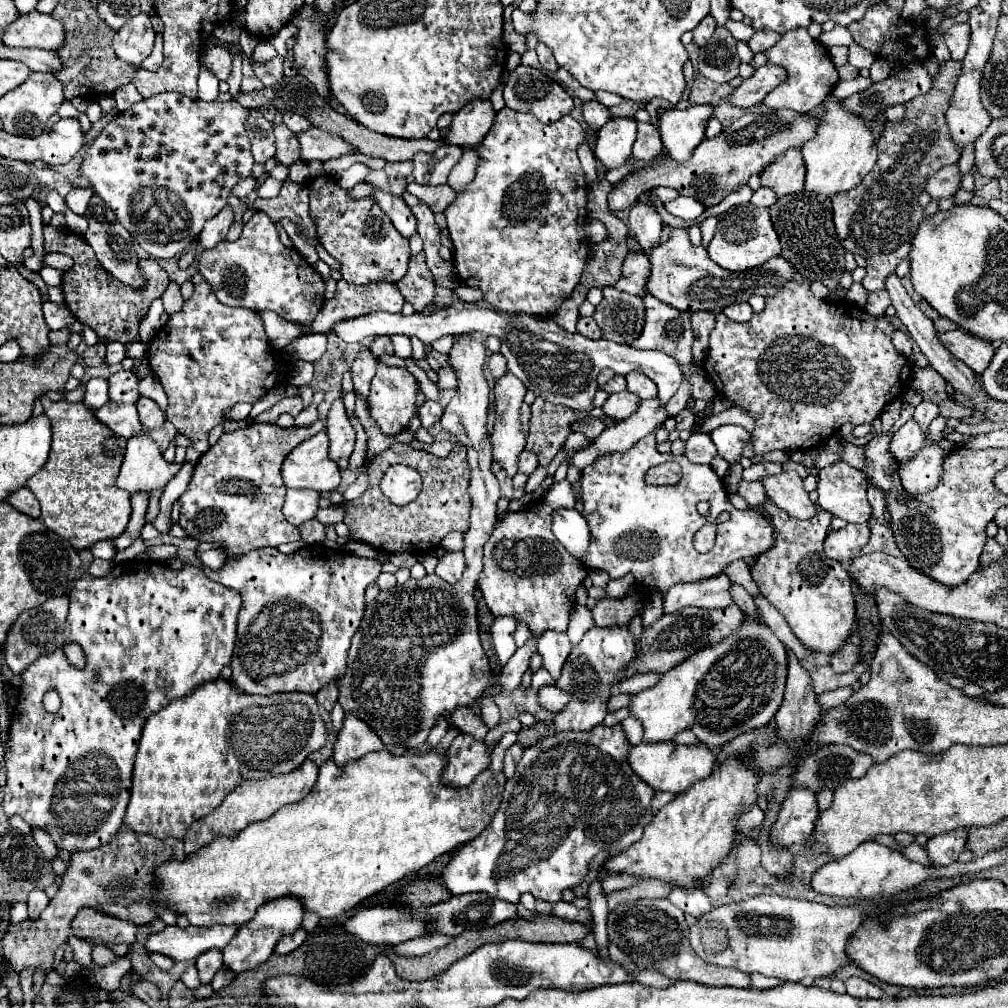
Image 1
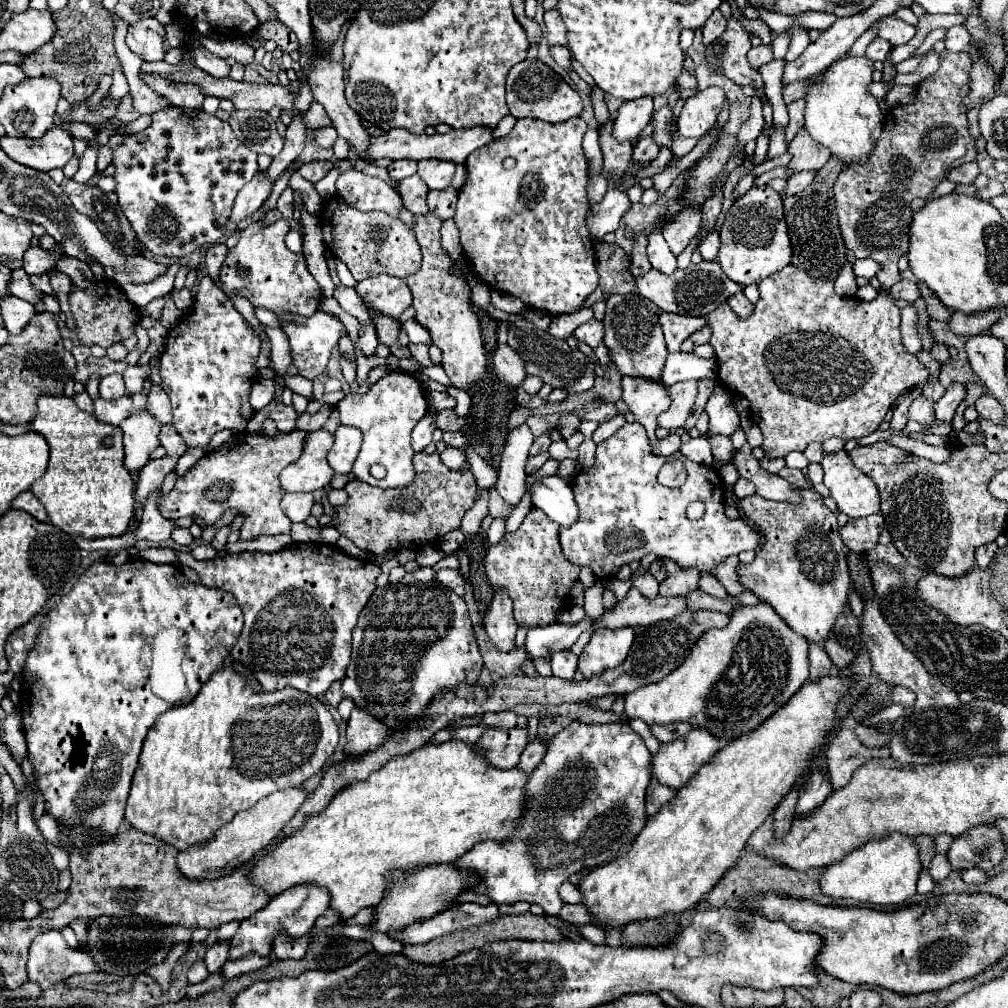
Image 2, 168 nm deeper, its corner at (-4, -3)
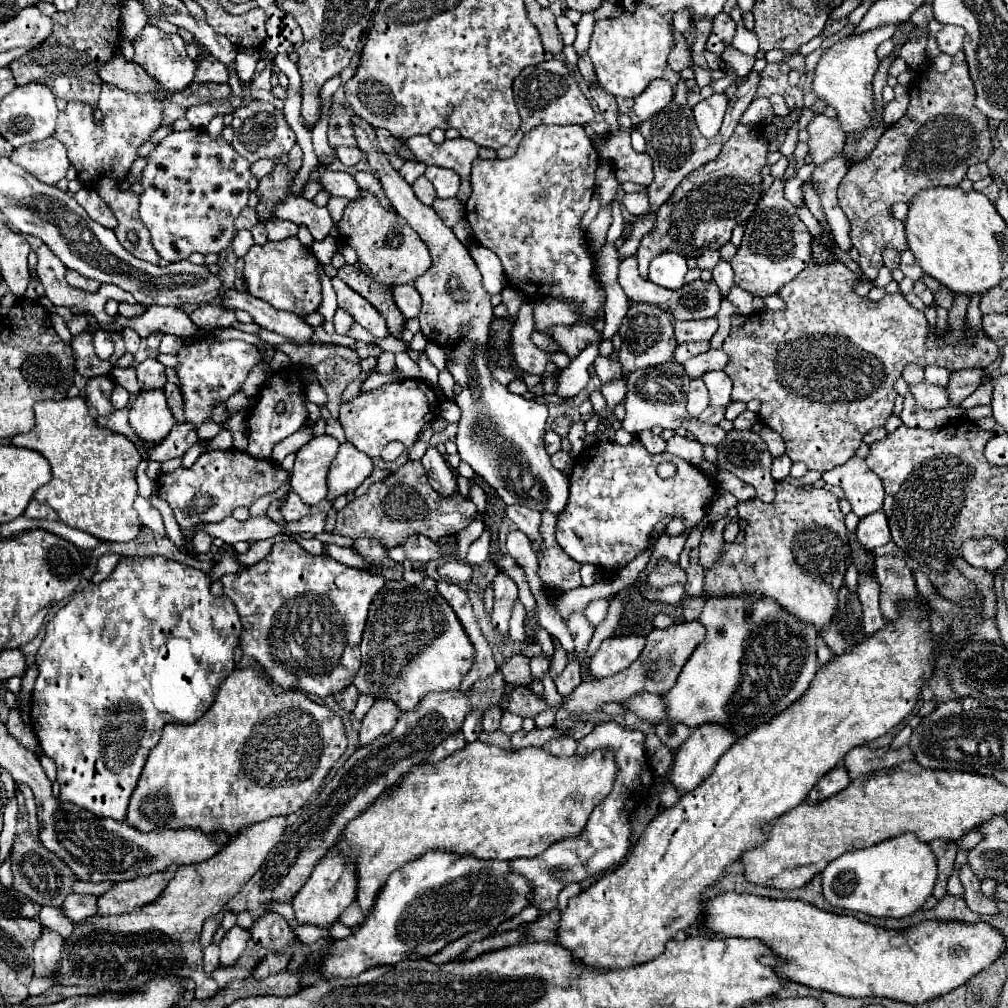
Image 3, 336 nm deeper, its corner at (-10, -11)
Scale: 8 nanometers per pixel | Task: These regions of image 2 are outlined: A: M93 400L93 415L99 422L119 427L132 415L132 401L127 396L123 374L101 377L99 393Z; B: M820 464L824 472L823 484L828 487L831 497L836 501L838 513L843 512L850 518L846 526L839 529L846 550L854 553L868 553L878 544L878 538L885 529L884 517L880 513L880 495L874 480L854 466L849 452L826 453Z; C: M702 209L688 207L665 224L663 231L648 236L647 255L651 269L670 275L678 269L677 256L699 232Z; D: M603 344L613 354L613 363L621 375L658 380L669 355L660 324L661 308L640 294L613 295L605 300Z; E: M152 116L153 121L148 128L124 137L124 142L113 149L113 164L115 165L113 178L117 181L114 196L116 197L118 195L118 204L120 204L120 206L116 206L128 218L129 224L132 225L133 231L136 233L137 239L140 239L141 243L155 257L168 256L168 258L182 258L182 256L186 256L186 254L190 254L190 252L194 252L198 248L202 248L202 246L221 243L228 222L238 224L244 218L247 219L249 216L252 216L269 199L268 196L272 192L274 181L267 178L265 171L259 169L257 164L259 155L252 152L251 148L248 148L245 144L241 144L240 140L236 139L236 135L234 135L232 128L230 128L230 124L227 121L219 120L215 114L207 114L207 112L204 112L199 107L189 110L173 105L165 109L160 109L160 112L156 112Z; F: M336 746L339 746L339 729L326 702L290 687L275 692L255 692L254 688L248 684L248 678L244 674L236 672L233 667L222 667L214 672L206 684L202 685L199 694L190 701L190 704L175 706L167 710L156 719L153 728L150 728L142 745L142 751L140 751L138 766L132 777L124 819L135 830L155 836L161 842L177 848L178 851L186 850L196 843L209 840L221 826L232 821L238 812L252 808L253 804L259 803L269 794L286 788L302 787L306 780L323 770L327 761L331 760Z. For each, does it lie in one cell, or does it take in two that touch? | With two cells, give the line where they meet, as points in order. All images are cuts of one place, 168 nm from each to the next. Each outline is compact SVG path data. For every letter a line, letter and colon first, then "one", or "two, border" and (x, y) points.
A: two, border (98, 395), (105, 399), (126, 396)
B: two, border (879, 513), (874, 512), (850, 519)
C: two, border (661, 231), (660, 233), (667, 246), (676, 256)
D: one
E: two, border (259, 169), (234, 198), (228, 217), (229, 220)
F: one

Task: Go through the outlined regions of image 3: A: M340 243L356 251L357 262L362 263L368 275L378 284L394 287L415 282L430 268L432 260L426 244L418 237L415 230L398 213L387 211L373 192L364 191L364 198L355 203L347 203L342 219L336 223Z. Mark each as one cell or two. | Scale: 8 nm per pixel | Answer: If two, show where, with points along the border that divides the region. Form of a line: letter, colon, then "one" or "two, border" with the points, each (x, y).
A: one

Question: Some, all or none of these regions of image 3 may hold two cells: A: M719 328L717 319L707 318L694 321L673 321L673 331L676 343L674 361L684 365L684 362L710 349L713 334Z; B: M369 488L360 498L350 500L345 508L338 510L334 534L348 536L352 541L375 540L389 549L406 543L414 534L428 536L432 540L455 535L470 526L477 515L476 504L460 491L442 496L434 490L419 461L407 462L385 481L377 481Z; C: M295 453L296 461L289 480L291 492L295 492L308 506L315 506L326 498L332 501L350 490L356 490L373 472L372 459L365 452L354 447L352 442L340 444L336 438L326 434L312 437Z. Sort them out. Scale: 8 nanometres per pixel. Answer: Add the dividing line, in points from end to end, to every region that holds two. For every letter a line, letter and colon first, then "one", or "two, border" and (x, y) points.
A: two, border (709, 341), (697, 340), (679, 345)
B: one
C: two, border (340, 444), (328, 468), (326, 478), (327, 497)

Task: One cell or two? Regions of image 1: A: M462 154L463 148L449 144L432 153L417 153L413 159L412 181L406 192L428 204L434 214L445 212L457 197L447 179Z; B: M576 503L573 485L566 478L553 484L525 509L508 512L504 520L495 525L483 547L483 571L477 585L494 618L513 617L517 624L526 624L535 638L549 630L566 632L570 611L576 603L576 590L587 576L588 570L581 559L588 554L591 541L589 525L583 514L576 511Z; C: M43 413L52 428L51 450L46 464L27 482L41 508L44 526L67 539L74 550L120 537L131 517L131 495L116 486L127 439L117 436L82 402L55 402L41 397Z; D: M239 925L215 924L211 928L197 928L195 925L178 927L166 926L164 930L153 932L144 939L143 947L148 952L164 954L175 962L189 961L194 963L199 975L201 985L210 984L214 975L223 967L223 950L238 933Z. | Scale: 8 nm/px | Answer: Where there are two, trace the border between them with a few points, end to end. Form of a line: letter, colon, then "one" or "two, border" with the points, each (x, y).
A: two, border (412, 181), (428, 185), (446, 184)
B: two, border (574, 508), (559, 508), (552, 515), (551, 530), (565, 550), (573, 558), (580, 561)
C: one
D: two, border (222, 952), (218, 948), (208, 949), (194, 962)

